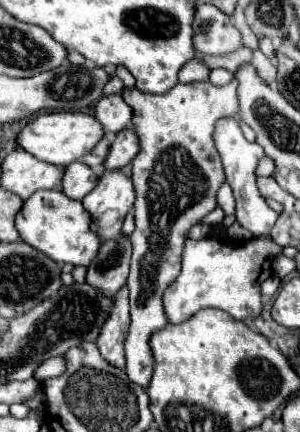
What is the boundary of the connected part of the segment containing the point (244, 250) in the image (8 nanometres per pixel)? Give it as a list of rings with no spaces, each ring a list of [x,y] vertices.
[[[206,237],[202,241],[184,243],[182,271],[162,297],[168,323],[182,323],[202,309],[222,309],[238,321],[258,317],[262,311],[260,283],[270,277],[272,261],[280,253],[282,249],[266,237],[244,243],[226,243],[216,237]]]

